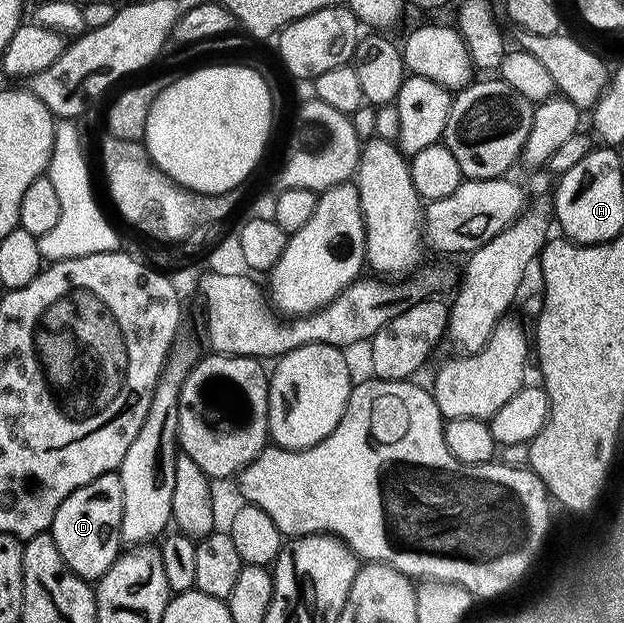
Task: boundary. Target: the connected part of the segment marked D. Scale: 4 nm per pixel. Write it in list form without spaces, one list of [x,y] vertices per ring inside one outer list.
[[[117,473],[96,476],[96,480],[76,488],[76,492],[72,492],[64,504],[60,504],[49,533],[54,535],[56,548],[60,548],[60,556],[64,556],[64,564],[68,564],[76,576],[97,580],[108,572],[108,568],[112,568],[123,545],[123,508],[122,480]]]

